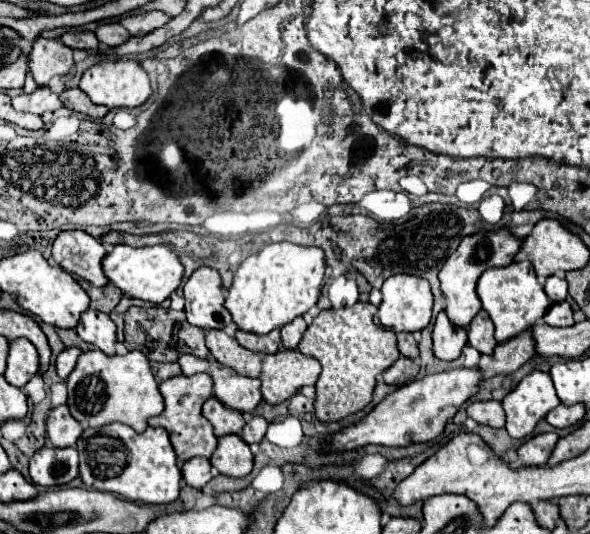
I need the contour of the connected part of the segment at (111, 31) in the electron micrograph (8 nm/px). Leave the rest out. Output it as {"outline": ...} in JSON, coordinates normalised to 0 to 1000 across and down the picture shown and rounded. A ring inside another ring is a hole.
{"outline":[[[185,41],[185,45],[171,45],[164,56],[161,56],[168,79],[181,82],[185,90],[198,90],[205,86],[208,79],[215,79],[222,71],[222,64],[202,45],[202,41]]]}

